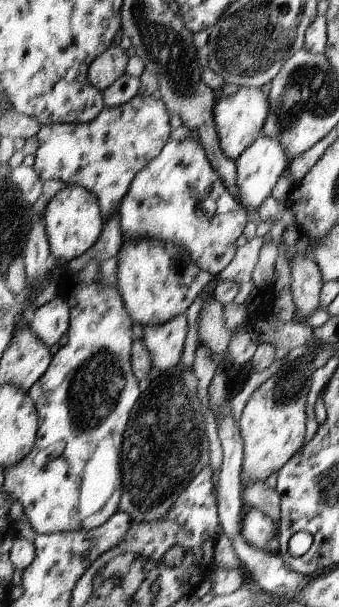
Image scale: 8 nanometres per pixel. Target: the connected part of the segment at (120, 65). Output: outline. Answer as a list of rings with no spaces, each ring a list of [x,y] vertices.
[[[115,45],[107,53],[103,53],[90,70],[90,81],[99,87],[101,91],[106,92],[115,82],[118,82],[125,73],[127,65],[127,53]]]

